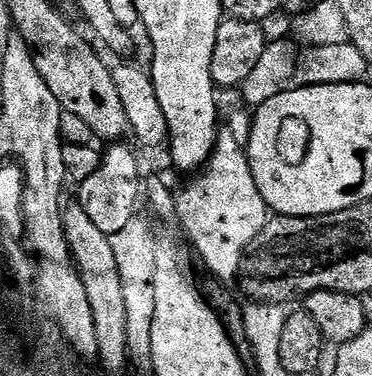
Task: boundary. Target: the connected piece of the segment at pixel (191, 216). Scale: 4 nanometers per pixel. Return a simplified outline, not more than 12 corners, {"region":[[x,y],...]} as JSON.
{"region":[[221,129],[175,195],[218,279],[237,279],[270,219],[245,145]]}

